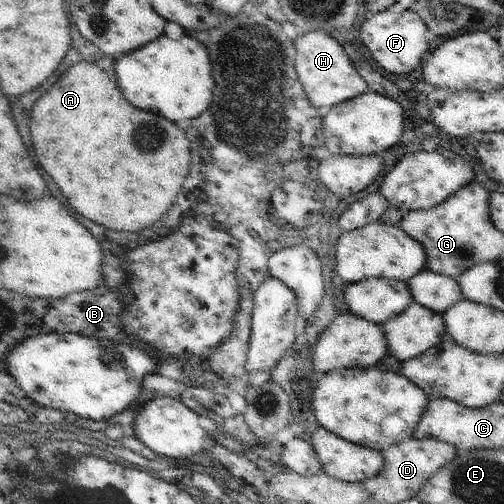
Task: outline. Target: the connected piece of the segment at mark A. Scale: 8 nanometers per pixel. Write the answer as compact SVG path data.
M80 62L77 66L72 66L68 72L64 72L58 78L58 82L34 104L32 118L30 118L30 134L32 134L32 144L34 144L34 152L36 152L36 158L38 158L40 166L52 176L52 180L58 184L60 192L68 198L68 202L80 214L84 214L86 218L90 218L94 222L100 222L100 224L104 224L112 230L120 230L120 232L122 230L140 232L140 230L148 229L148 226L159 222L160 218L163 218L164 214L167 214L175 204L175 199L179 196L182 184L185 182L191 166L191 143L186 138L186 132L180 130L174 122L166 120L164 116L132 106L122 96L117 84L108 78L107 72L100 69L100 66L88 62Z

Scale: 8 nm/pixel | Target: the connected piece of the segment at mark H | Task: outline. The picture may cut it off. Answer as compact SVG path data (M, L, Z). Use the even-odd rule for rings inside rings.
M314 30L302 33L294 45L296 73L309 102L315 108L328 110L369 90L364 78L358 74L348 48L344 48L328 32Z

